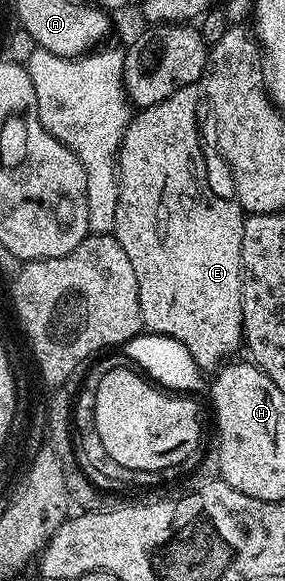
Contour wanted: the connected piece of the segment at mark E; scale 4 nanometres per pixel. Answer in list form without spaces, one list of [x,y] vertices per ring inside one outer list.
[[[189,85],[188,87],[180,87],[180,91],[172,91],[172,95],[168,95],[168,99],[164,99],[160,103],[156,103],[147,109],[138,109],[130,118],[130,126],[124,131],[124,139],[122,146],[118,148],[118,186],[120,187],[120,199],[116,203],[116,219],[114,220],[113,236],[120,243],[120,247],[124,247],[124,255],[128,255],[128,260],[132,262],[132,271],[136,271],[136,287],[140,295],[140,315],[142,316],[143,326],[149,332],[159,333],[162,336],[170,336],[176,339],[177,342],[182,343],[195,357],[196,363],[203,371],[214,371],[219,368],[227,359],[233,358],[234,353],[239,348],[243,348],[244,342],[242,339],[242,278],[244,276],[242,271],[242,252],[244,251],[244,210],[237,200],[231,199],[229,196],[217,197],[214,194],[214,189],[210,186],[210,181],[206,178],[206,157],[202,154],[202,141],[198,138],[198,125],[200,129],[200,89],[198,85]]]

